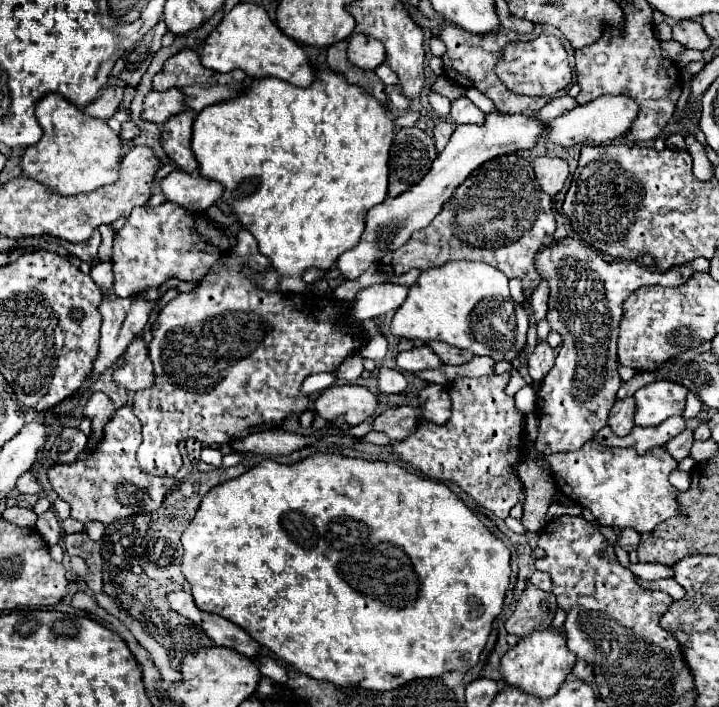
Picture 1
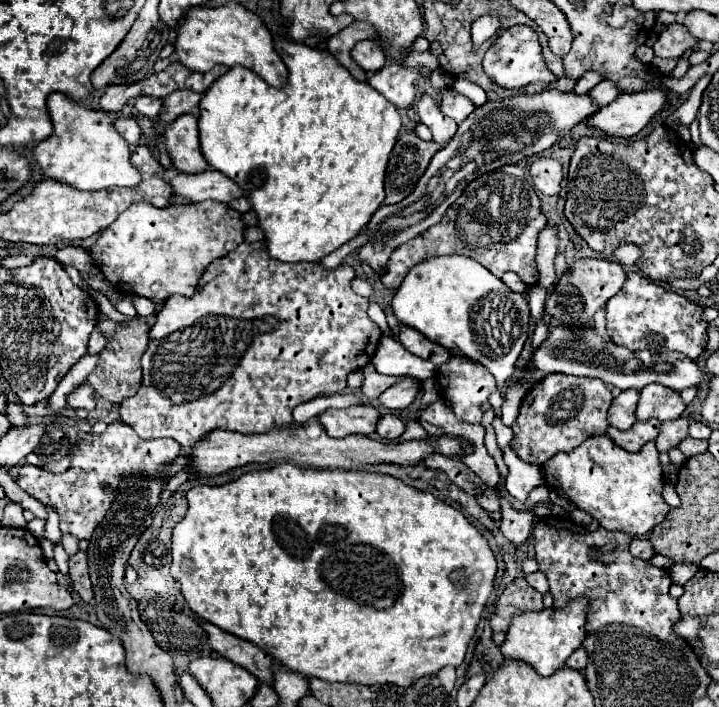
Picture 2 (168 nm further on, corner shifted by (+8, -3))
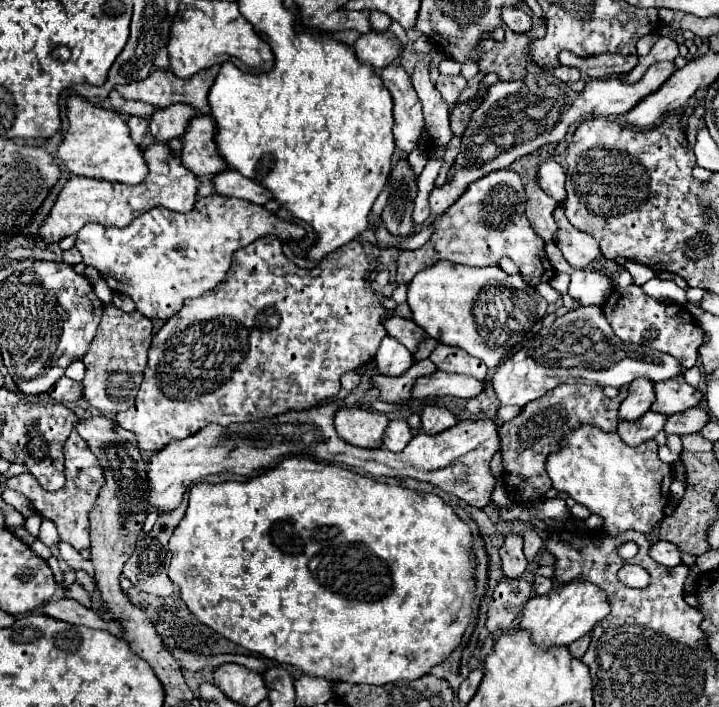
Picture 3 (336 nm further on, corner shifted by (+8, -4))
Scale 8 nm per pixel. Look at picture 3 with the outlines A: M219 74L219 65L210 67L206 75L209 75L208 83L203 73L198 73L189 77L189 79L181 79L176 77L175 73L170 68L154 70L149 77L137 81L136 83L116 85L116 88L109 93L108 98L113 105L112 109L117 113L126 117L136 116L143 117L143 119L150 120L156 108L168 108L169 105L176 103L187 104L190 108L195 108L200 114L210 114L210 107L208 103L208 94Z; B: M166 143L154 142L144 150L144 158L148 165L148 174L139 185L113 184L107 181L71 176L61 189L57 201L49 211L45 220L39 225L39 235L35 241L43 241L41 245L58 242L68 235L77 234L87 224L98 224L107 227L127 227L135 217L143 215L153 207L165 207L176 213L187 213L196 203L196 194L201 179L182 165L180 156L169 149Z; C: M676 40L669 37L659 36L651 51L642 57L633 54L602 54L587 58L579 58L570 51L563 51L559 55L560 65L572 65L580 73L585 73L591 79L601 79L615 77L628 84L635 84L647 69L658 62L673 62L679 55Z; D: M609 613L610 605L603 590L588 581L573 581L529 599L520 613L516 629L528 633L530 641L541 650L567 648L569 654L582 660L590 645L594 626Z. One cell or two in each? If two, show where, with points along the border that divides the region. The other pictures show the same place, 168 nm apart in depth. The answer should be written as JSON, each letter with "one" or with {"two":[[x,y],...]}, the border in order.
{"A":{"two":[[115,88],[125,98],[149,102],[155,108]]},"B":"one","C":{"two":[[638,56],[634,67],[615,77]]},"D":{"two":[[590,634],[582,636],[565,647]]}}

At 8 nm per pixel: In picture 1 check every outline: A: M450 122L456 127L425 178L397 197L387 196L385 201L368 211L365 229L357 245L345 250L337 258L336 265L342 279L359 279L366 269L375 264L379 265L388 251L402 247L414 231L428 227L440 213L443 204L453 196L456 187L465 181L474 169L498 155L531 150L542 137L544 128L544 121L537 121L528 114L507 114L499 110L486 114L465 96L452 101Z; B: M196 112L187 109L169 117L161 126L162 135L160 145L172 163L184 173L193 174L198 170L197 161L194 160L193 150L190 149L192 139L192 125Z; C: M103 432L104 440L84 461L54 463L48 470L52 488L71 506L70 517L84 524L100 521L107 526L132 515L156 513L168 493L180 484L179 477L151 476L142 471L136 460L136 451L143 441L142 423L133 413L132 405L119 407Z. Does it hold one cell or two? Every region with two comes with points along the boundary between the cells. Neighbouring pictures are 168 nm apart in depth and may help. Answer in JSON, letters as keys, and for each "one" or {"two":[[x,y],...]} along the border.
{"A":{"two":[[486,114],[483,124],[466,123],[456,126]]},"B":"one","C":"one"}

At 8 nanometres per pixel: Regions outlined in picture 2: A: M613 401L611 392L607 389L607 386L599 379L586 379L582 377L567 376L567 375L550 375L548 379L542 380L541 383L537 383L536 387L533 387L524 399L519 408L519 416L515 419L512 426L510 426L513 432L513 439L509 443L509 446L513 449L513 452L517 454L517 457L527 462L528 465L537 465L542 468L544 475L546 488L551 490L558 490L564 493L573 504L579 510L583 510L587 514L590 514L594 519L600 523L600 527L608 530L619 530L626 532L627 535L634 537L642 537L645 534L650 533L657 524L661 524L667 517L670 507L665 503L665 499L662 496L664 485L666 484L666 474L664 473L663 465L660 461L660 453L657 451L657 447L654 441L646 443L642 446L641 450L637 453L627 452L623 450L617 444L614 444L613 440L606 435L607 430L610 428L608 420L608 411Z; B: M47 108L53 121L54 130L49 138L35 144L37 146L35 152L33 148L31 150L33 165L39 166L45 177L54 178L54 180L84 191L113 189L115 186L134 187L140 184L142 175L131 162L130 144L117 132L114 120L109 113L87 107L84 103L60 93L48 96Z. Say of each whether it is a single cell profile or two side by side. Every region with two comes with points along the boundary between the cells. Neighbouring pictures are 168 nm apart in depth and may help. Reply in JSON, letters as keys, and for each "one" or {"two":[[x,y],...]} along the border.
{"A":{"two":[[605,435],[597,434],[586,437],[574,448],[555,453],[539,466]]},"B":"one"}

